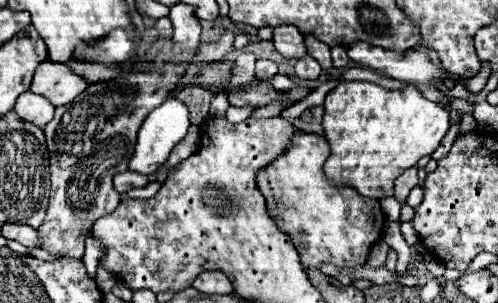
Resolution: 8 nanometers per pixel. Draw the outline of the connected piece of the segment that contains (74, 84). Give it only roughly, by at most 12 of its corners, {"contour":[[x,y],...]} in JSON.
{"contour":[[65,65],[37,67],[31,91],[55,107],[71,103],[87,83]]}

